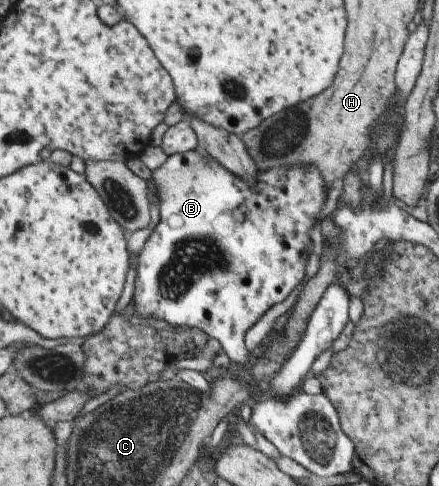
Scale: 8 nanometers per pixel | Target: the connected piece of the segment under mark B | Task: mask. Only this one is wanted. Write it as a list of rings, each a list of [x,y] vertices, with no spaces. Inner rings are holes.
[[[199,148],[186,153],[168,156],[166,162],[153,172],[149,180],[149,187],[152,191],[156,191],[160,220],[137,257],[137,273],[132,297],[132,301],[134,301],[134,317],[137,319],[155,318],[164,320],[178,328],[199,329],[205,332],[209,338],[218,339],[222,344],[222,351],[226,353],[232,365],[245,365],[246,367],[250,366],[246,361],[248,361],[251,351],[246,349],[244,337],[248,329],[261,319],[268,309],[284,301],[296,289],[297,285],[304,280],[308,259],[314,249],[309,230],[320,221],[319,215],[330,193],[326,183],[324,183],[324,179],[322,179],[322,175],[320,175],[320,171],[318,171],[318,167],[314,167],[314,165],[292,167],[284,167],[282,165],[282,167],[272,167],[272,169],[262,169],[262,171],[258,170],[257,172],[256,181],[248,183],[247,180],[234,175],[222,163],[214,159],[212,155],[203,152]]]

